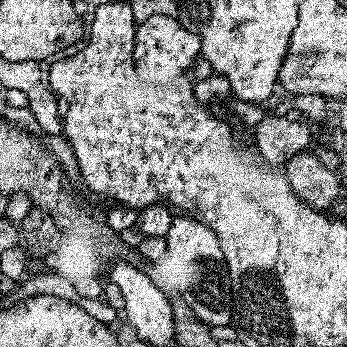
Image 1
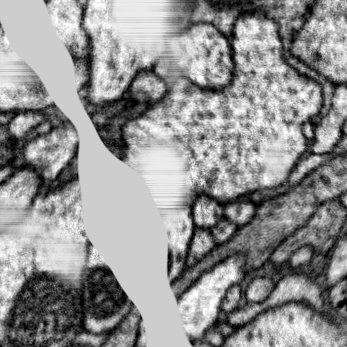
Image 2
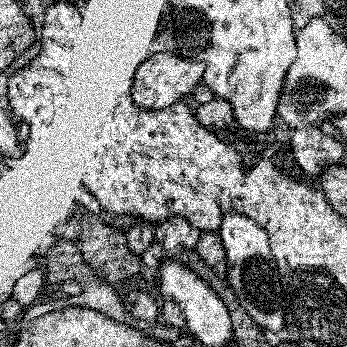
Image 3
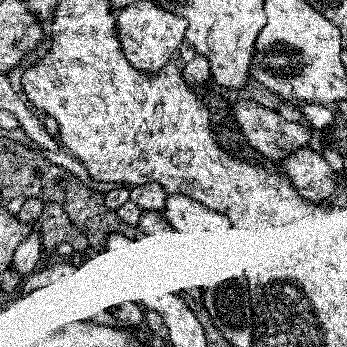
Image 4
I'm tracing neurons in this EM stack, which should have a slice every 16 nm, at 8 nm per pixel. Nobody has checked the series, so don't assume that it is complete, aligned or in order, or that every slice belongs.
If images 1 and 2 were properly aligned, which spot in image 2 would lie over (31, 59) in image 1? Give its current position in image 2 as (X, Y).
(341, 83)

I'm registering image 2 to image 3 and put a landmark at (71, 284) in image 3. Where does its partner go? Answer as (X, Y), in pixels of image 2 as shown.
(305, 250)

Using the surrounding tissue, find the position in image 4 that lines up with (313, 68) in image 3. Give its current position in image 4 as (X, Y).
(282, 34)

